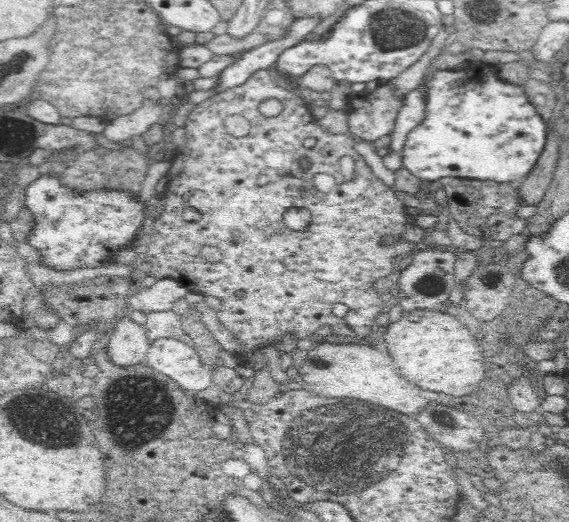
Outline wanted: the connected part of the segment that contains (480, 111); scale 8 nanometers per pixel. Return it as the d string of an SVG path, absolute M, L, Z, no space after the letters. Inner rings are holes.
M477 60L473 66L462 71L435 70L424 79L429 84L427 107L423 119L405 137L402 154L402 166L405 169L421 177L426 184L447 176L509 183L529 173L543 149L546 126L534 112L523 91L519 87L511 87L506 71Z

